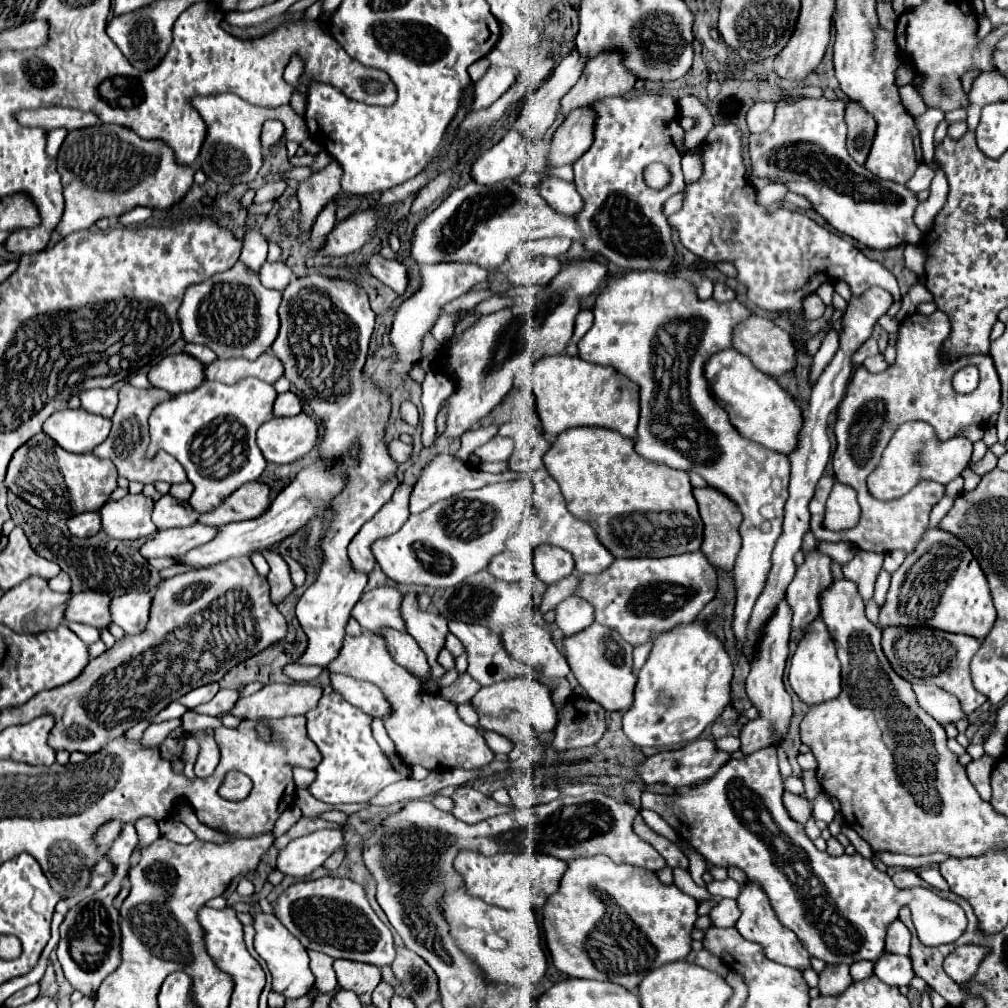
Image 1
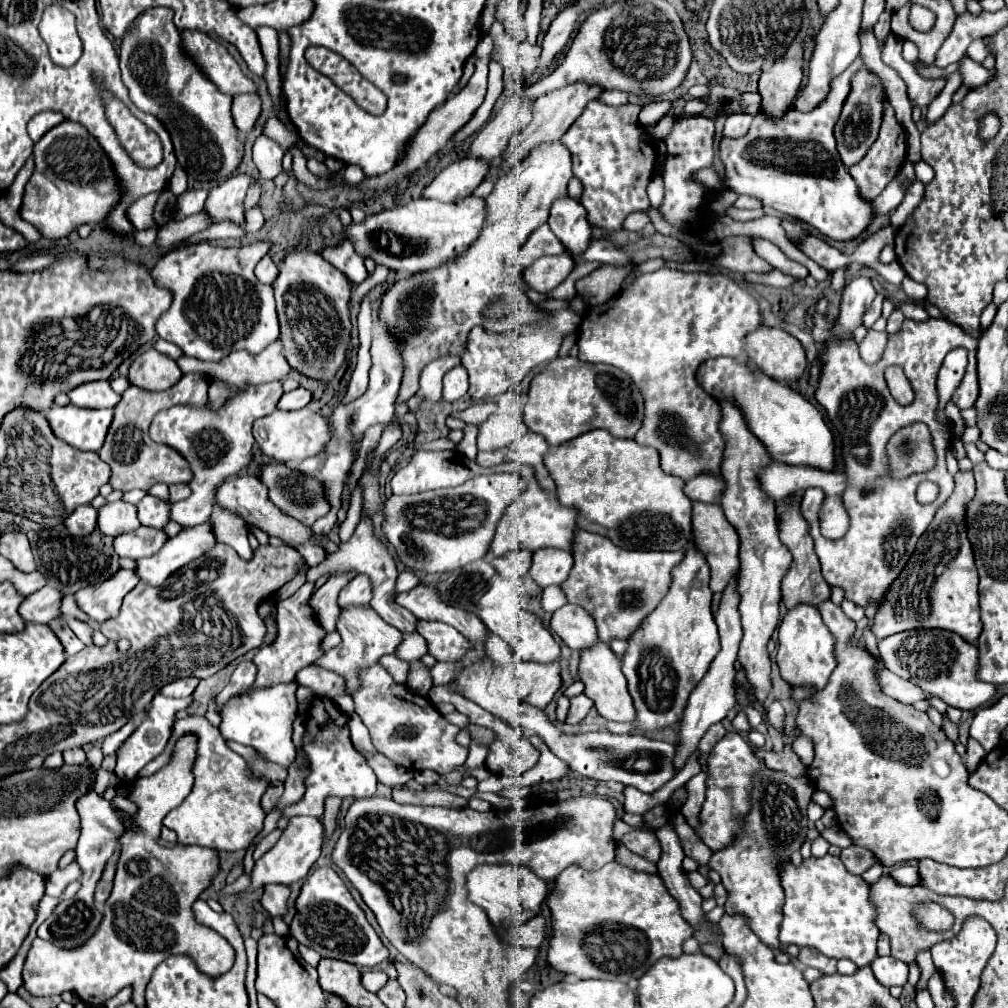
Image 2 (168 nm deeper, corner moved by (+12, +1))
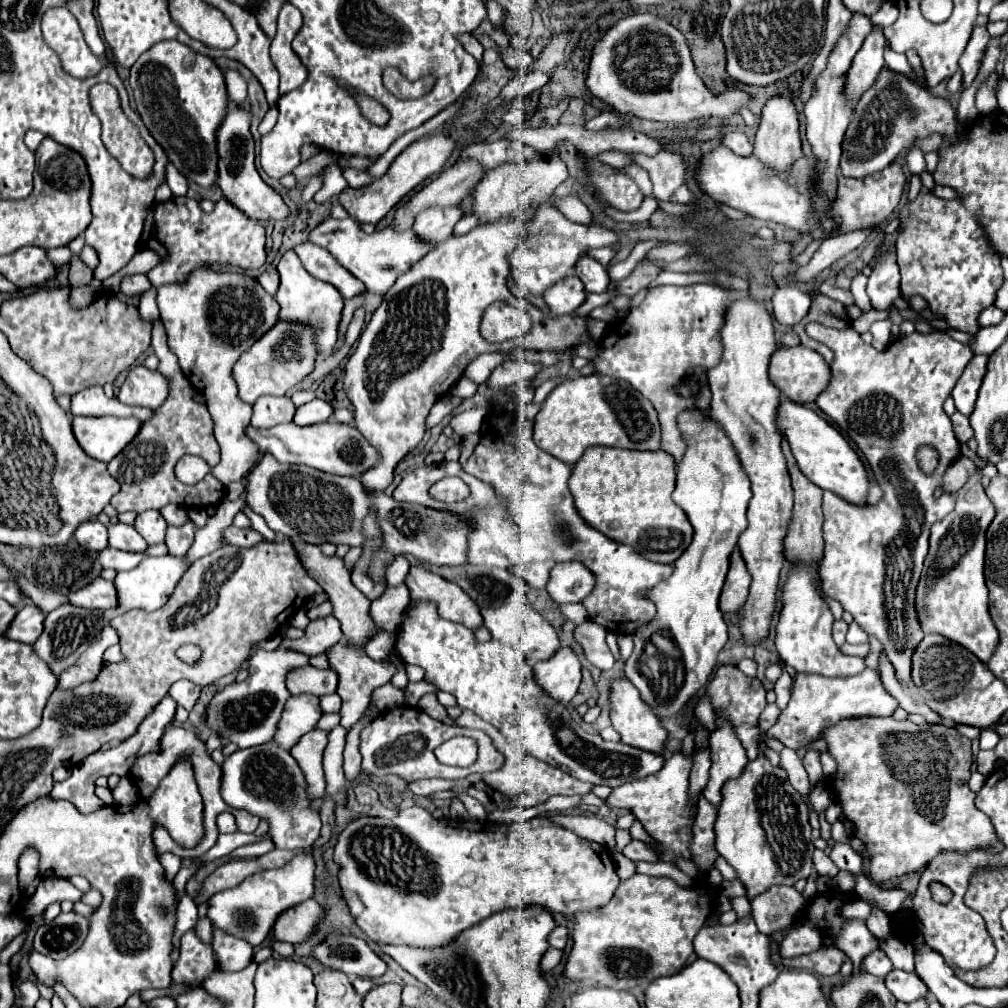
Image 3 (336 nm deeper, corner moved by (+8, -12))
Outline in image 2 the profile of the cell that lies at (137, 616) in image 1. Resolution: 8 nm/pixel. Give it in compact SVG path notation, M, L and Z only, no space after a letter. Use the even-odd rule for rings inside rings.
M120 568L112 578L100 582L100 584L94 584L94 586L80 588L74 594L74 598L80 606L80 610L84 610L94 622L102 624L108 618L116 618L124 596L136 584L138 584L136 574L132 574L132 570Z

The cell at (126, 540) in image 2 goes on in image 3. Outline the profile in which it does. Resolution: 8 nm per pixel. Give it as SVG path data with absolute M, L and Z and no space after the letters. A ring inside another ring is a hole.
M106 547L100 553L100 563L102 563L102 567L110 567L116 571L128 571L128 569L136 567L144 557L146 557L146 553L130 553L130 551Z

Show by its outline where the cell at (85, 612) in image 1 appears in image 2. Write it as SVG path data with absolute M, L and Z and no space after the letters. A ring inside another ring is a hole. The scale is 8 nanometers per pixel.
M44 586L42 590L28 594L20 604L18 612L24 622L48 624L60 612L60 602L62 602L62 592L54 590L52 586Z

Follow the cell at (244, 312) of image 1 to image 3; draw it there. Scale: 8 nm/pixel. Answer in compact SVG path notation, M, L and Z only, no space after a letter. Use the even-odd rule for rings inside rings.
M200 267L200 271L192 271L188 275L188 283L166 283L164 287L158 287L158 309L160 319L168 333L168 347L178 357L180 367L190 381L190 385L206 397L206 407L214 421L214 437L220 445L222 459L212 469L212 475L222 481L224 487L232 481L242 481L252 467L258 461L258 445L246 435L246 427L250 425L252 417L252 405L238 399L238 389L232 379L232 367L240 359L240 355L260 339L260 335L266 335L268 329L272 329L280 319L280 305L272 295L268 295L258 279L248 277L244 273L230 273L230 271L214 271L212 267Z

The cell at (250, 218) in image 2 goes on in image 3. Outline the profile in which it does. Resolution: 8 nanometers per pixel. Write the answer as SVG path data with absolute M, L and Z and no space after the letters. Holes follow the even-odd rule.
M230 105L228 113L218 129L218 185L228 201L242 209L250 219L256 221L282 221L290 217L290 209L284 199L268 187L254 167L254 141L250 135L250 111Z

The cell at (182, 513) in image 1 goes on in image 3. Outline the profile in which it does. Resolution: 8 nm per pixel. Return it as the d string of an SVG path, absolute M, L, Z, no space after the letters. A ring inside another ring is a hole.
M144 511L136 517L134 527L146 539L148 545L156 545L156 543L164 543L168 525L160 515L160 511Z

